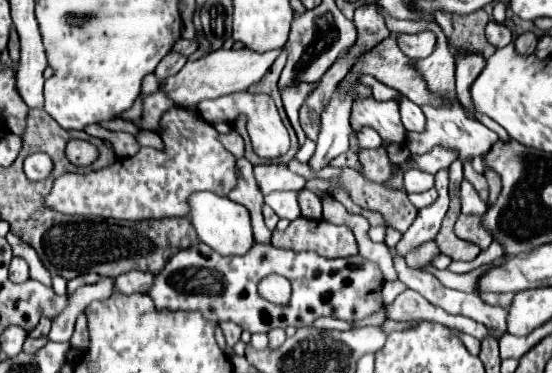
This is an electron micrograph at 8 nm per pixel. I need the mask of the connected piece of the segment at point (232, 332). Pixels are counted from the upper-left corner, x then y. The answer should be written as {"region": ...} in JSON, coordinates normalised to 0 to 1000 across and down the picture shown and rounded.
{"region":[[[402,861],[399,866],[399,882],[406,887],[406,903],[409,903],[409,920],[413,930],[424,930],[424,920],[435,914],[435,893],[438,893],[438,877],[420,866],[420,861]]]}

